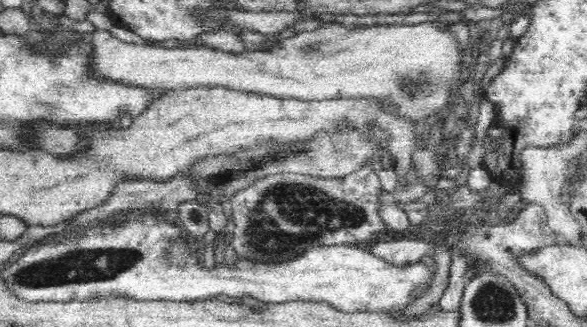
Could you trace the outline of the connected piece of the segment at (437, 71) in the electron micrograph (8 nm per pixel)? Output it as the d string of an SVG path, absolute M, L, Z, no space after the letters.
M329 22L319 30L303 31L283 39L277 46L265 52L262 48L250 48L244 53L225 52L221 49L200 47L157 47L153 45L123 42L109 31L95 29L89 36L94 44L92 72L96 76L108 77L121 84L136 85L139 88L195 88L227 87L241 92L256 92L275 98L299 100L327 99L369 99L381 103L383 111L401 115L403 119L419 120L429 116L447 104L451 86L457 84L459 74L463 75L461 52L457 39L445 27L435 28L431 22L413 25L373 25L347 29L339 22Z

